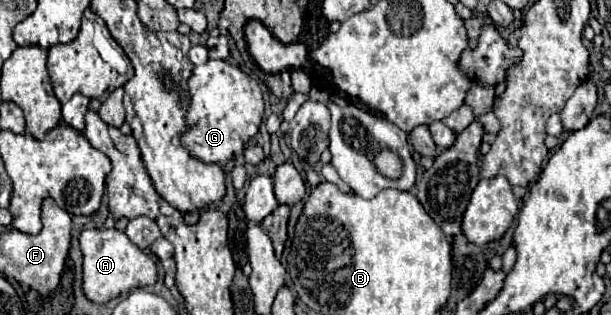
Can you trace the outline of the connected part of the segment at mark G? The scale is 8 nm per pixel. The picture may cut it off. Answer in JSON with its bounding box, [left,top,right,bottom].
[179,60,265,166]

